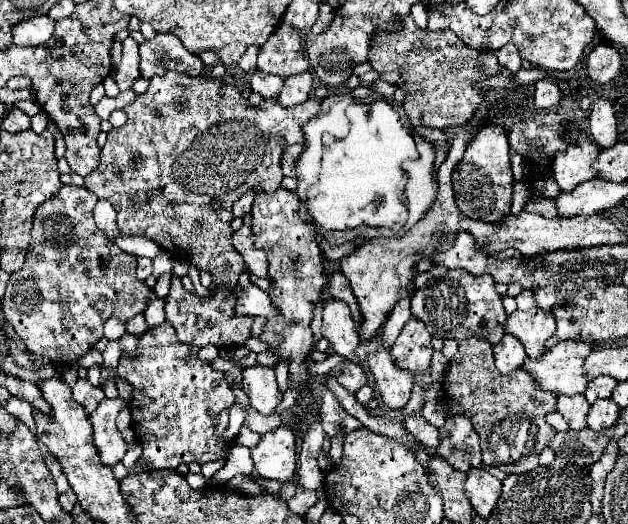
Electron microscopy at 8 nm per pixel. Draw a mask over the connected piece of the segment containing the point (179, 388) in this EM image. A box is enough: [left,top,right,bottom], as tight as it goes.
[119,321,235,469]

